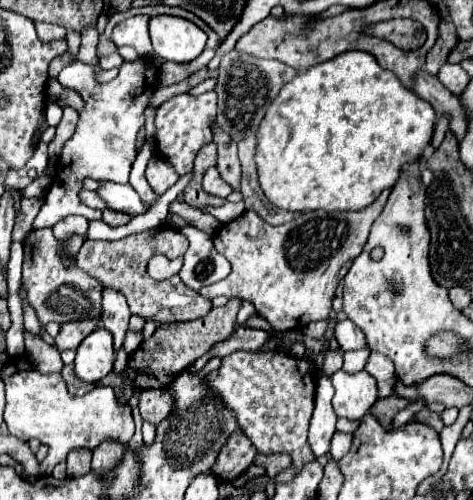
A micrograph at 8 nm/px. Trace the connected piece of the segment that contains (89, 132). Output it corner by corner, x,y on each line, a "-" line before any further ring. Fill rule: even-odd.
140,57
136,63
124,61
118,77
104,85
94,81
92,67
82,61
72,61
60,71
58,81
64,87
76,89
86,101
86,109
80,113
76,133
66,141
66,151
62,151
62,159
58,163
58,177
44,195
42,209
34,221
36,229
52,227
68,215
82,215
88,221
101,219
100,210
90,208
78,199
78,193
82,189
80,181
84,177
92,177
96,181
108,179
114,183
128,183
130,169
138,153
138,131
144,125
144,109
148,105
152,89
156,87
156,69
160,63
162,61
156,57

